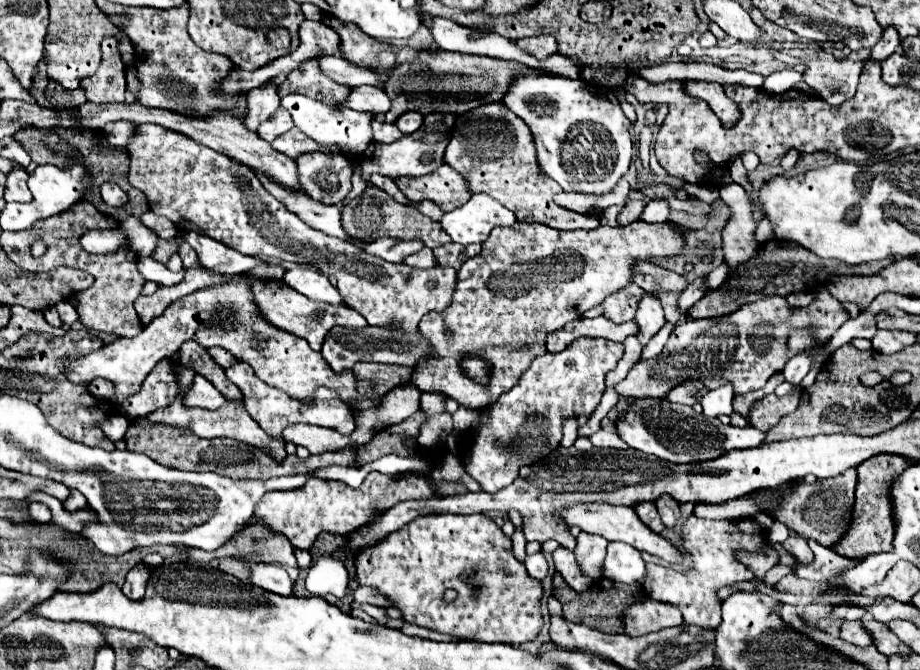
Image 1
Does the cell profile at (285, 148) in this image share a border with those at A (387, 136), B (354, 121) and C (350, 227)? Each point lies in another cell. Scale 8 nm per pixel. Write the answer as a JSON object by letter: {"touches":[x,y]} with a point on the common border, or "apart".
{"A":"apart","B":{"touches":[314,140]},"C":"apart"}

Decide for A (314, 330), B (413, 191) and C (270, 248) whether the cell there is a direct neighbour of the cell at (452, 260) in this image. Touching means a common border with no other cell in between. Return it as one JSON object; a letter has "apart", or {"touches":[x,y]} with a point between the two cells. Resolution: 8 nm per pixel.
{"A":"apart","B":"apart","C":{"touches":[447,266]}}

